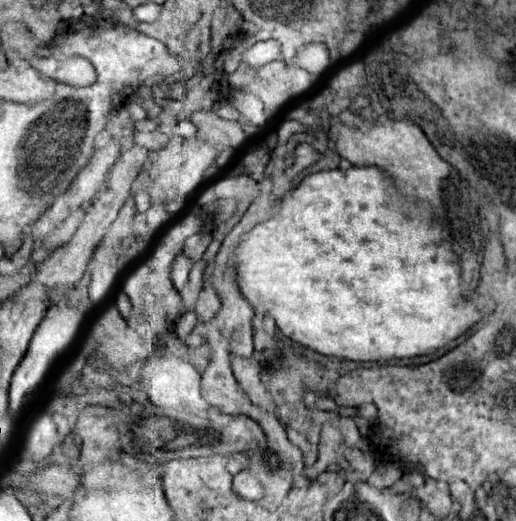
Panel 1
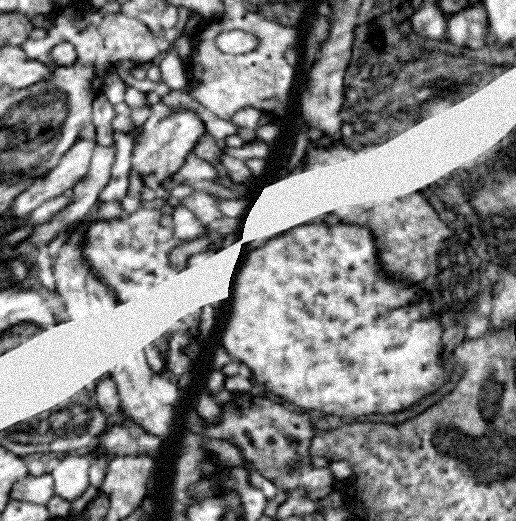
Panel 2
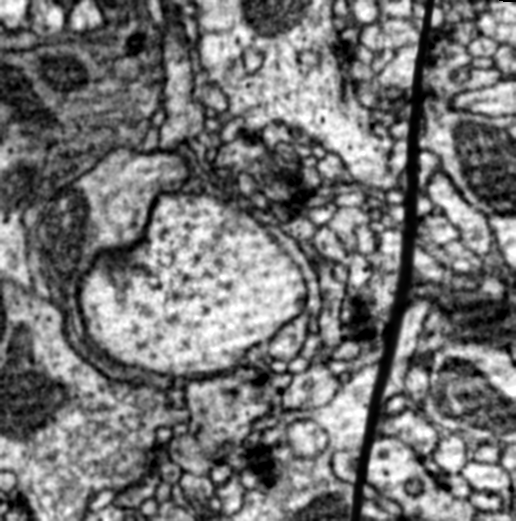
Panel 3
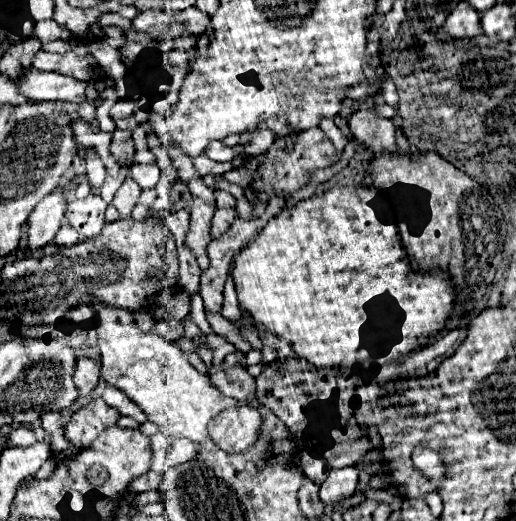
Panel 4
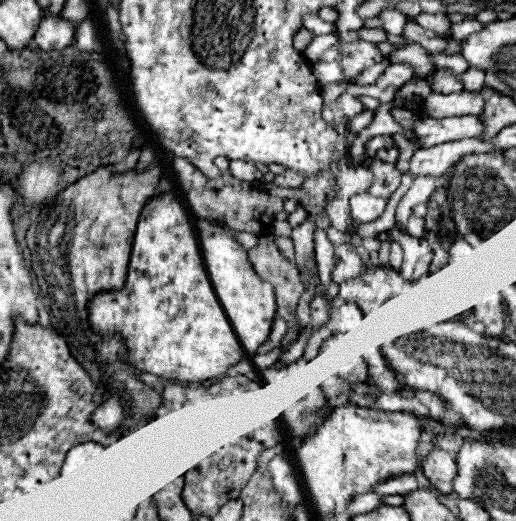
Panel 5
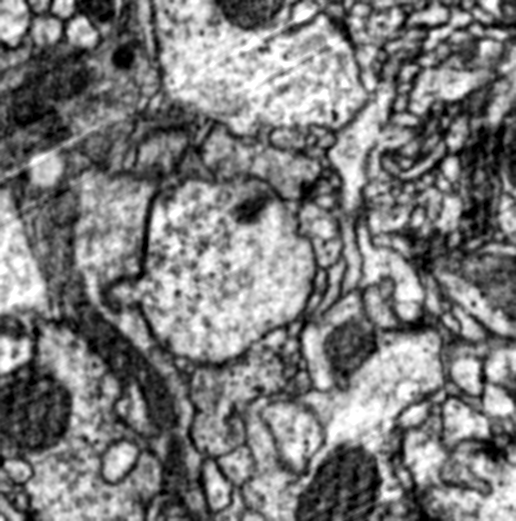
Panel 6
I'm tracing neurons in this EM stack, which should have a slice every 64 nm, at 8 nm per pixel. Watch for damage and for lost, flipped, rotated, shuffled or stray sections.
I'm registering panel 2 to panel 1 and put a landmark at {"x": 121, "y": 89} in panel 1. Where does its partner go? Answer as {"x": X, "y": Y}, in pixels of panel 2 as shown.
{"x": 101, "y": 71}

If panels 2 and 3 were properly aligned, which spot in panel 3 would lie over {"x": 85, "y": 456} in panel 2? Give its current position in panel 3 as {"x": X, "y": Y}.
{"x": 435, "y": 437}

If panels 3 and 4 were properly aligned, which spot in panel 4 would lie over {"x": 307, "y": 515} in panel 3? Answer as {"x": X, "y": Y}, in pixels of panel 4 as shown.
{"x": 226, "y": 501}

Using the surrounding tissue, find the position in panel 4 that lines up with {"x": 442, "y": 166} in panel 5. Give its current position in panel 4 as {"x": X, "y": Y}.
{"x": 69, "y": 129}

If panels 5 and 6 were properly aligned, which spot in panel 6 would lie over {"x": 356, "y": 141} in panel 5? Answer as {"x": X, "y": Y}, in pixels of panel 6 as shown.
{"x": 390, "y": 100}

